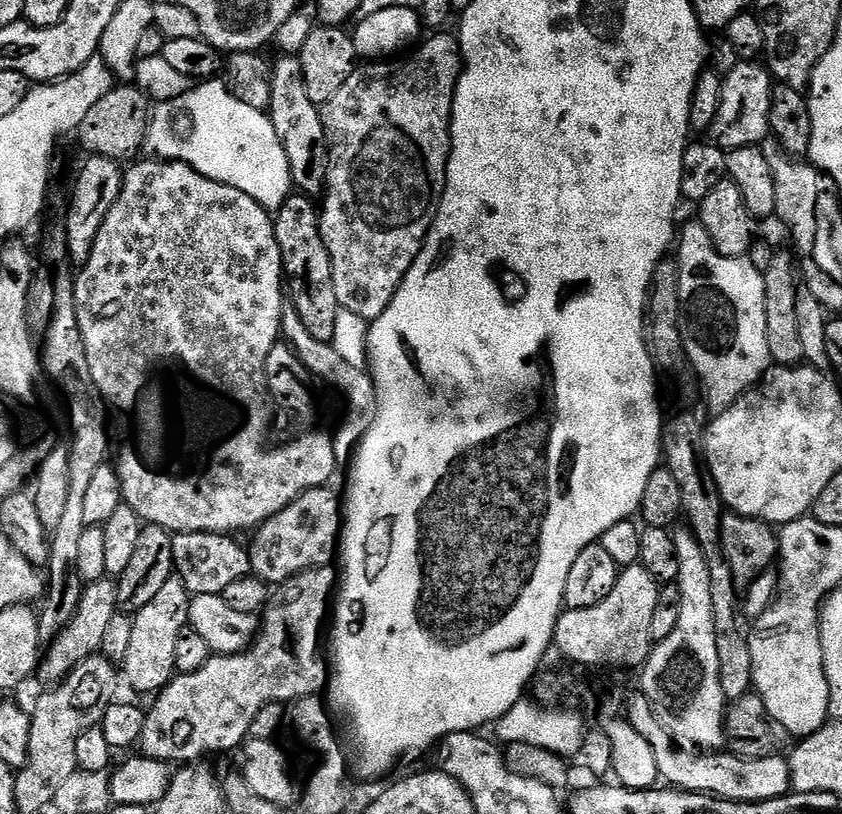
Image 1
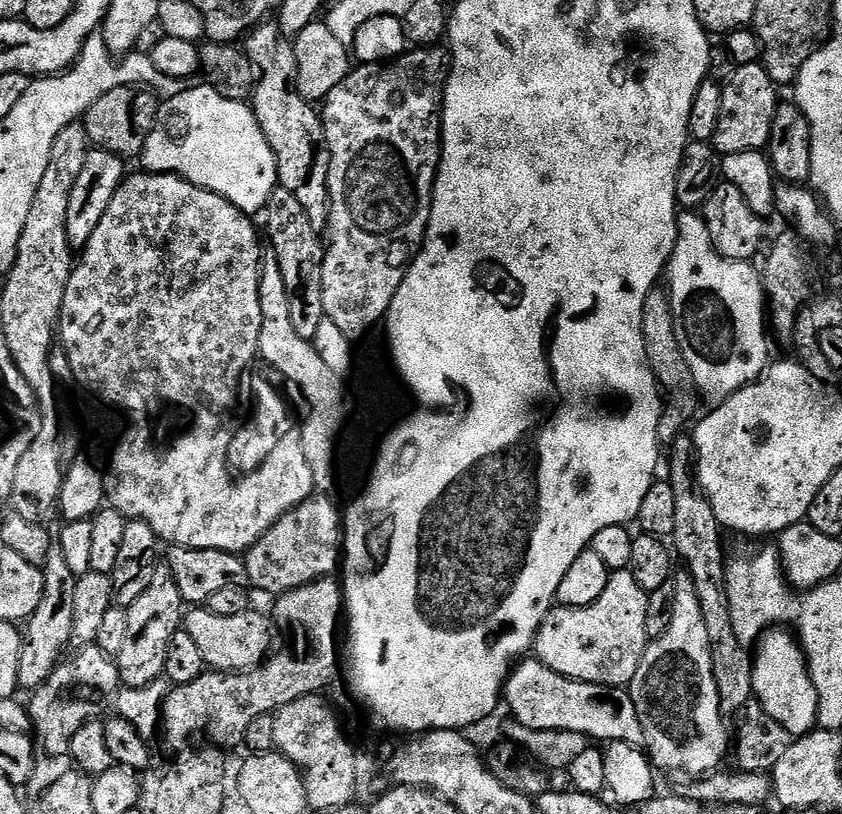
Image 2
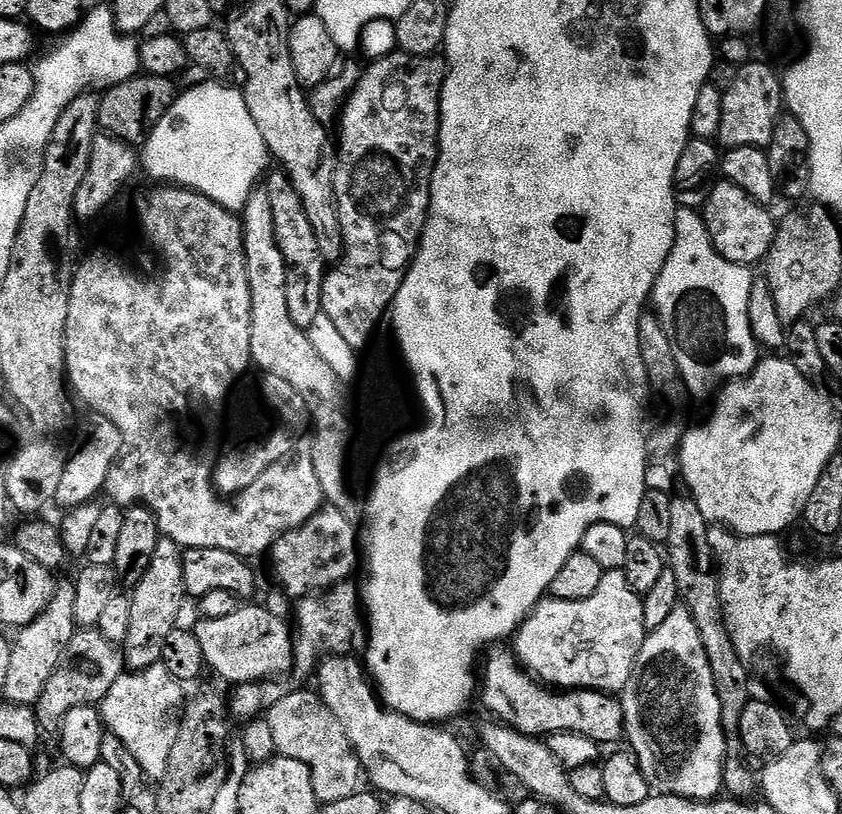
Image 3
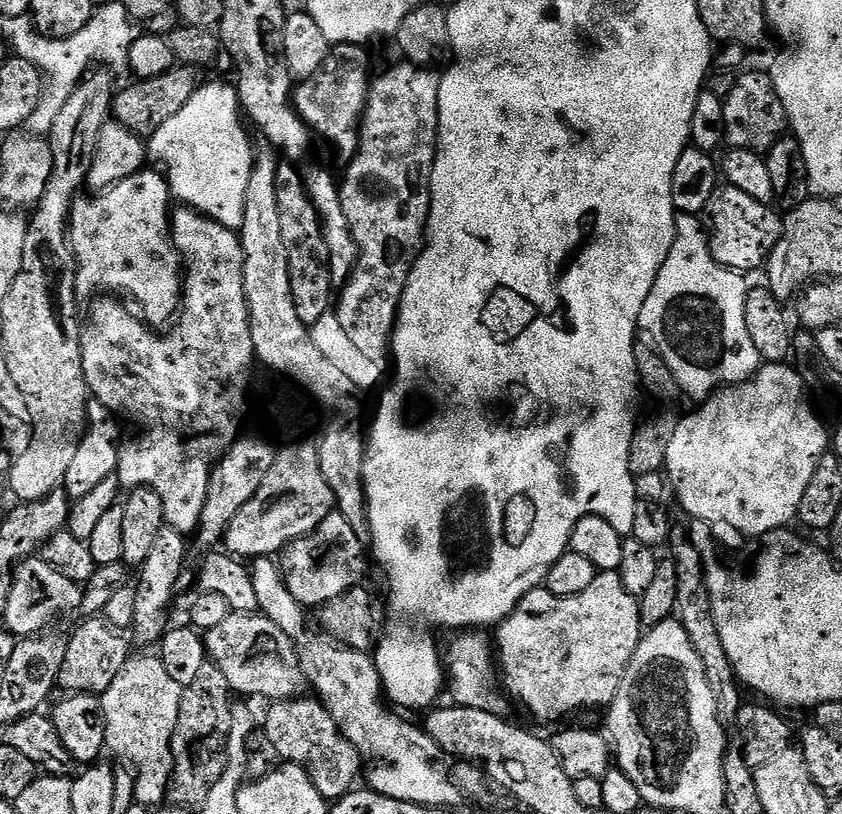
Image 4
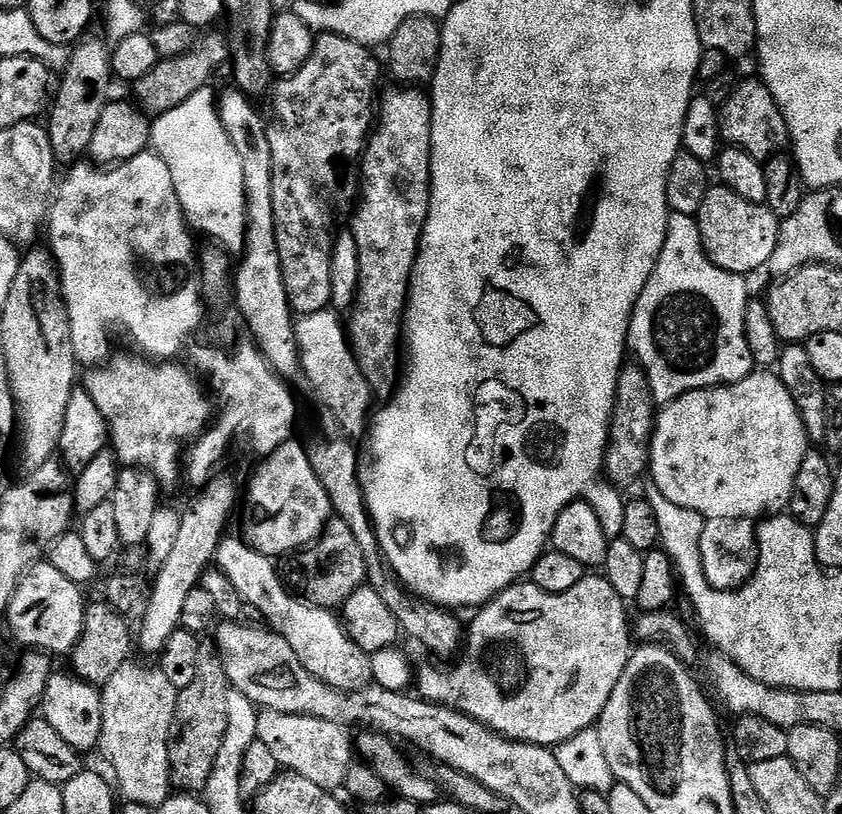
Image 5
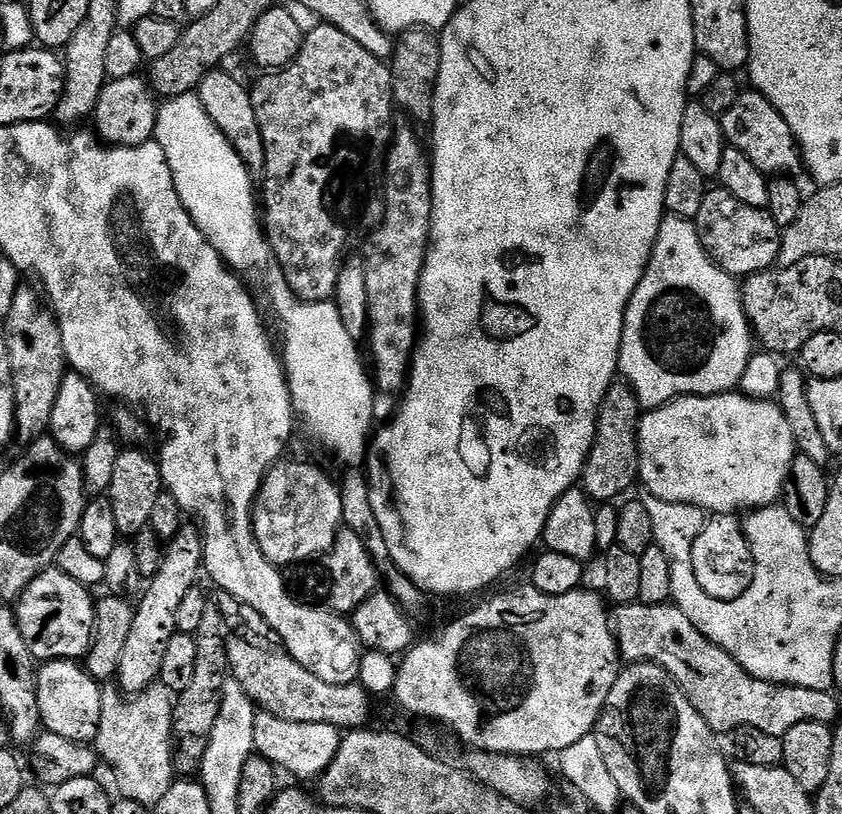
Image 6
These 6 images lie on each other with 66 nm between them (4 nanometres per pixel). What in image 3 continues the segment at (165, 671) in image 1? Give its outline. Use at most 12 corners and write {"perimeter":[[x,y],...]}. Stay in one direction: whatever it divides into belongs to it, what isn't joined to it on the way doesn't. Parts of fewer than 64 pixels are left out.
{"perimeter":[[162,538],[131,589],[125,665],[161,663],[186,601],[182,549]]}

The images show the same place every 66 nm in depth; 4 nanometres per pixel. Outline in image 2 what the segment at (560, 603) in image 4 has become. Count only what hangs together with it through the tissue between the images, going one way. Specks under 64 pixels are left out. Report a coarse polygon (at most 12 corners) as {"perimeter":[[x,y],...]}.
{"perimeter":[[613,571],[598,602],[553,607],[535,659],[571,680],[631,685],[648,593]]}

